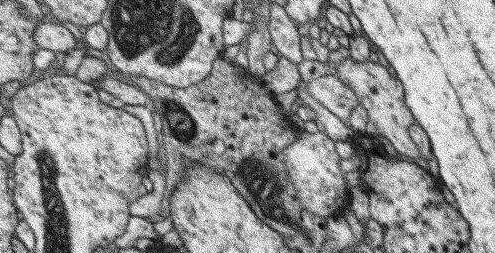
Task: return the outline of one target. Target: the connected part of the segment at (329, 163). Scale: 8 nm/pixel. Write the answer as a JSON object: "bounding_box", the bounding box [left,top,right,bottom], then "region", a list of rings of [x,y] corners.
{"bounding_box":[282,131,347,219],"region":[[[303,131],[299,140],[292,141],[291,145],[283,148],[282,155],[286,160],[288,181],[294,190],[294,197],[306,211],[323,219],[333,216],[333,211],[337,209],[341,211],[347,201],[347,191],[337,165],[339,157],[335,153],[334,141],[331,138],[327,139],[323,132]]]}

